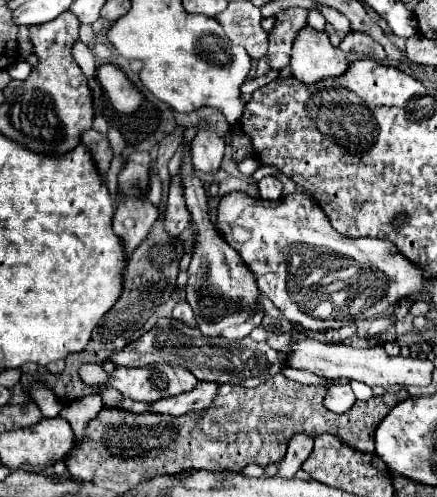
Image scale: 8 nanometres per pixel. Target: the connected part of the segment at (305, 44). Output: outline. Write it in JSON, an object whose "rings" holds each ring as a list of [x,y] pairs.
{"rings":[[[309,25],[299,31],[291,51],[291,73],[305,85],[315,85],[327,77],[339,77],[347,71],[347,55],[329,43],[325,33]]]}

